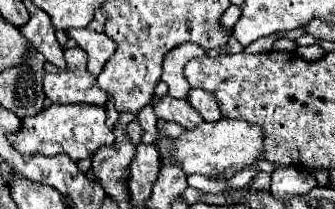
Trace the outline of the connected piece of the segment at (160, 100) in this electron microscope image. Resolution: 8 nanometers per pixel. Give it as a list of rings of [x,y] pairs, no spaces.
[[[153,95],[151,105],[159,119],[175,121],[181,127],[189,129],[189,127],[197,127],[197,123],[203,123],[201,115],[197,115],[197,111],[193,111],[193,107],[189,107],[189,103],[185,103],[185,99],[177,101],[171,95],[163,95],[163,97]]]

